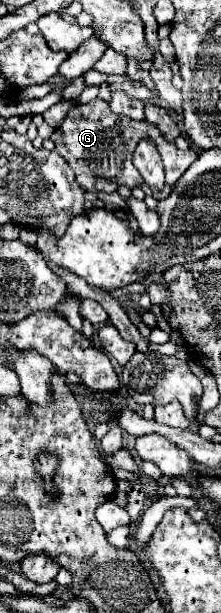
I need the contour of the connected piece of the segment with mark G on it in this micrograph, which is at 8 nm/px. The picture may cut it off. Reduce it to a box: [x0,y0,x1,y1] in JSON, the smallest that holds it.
[51,99,199,199]

